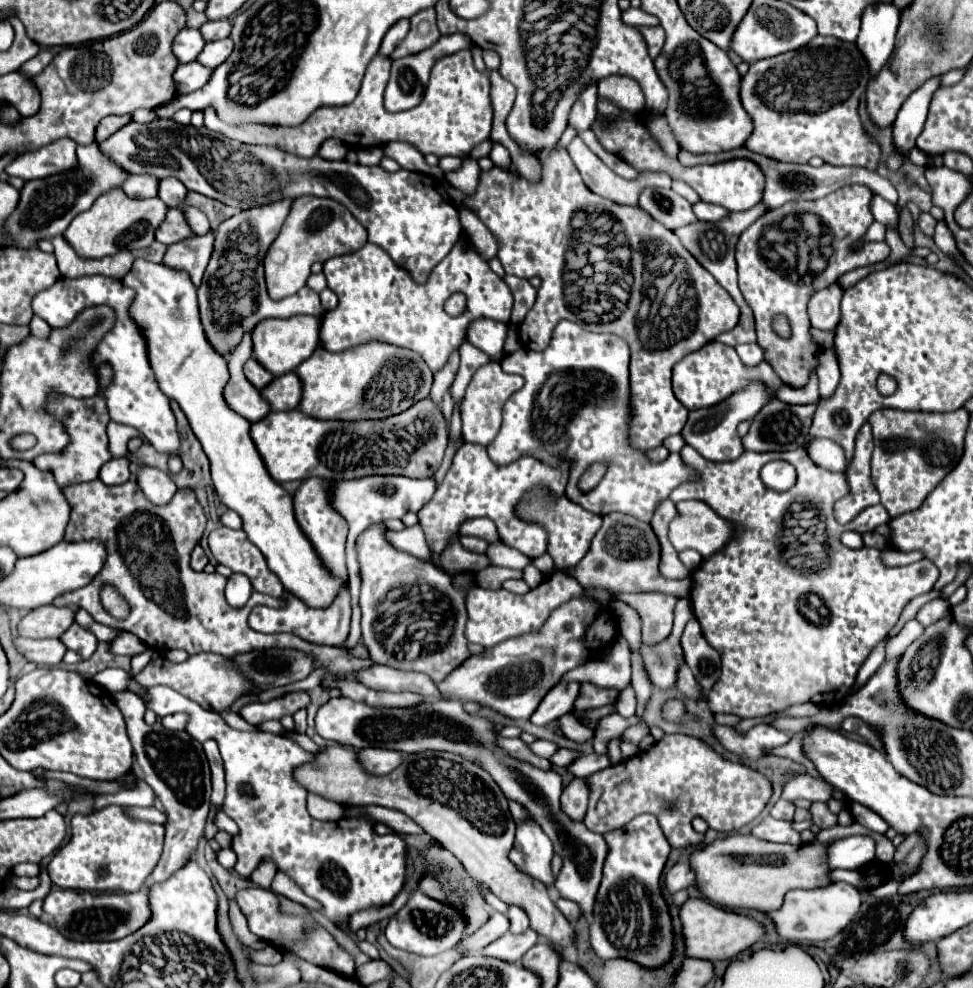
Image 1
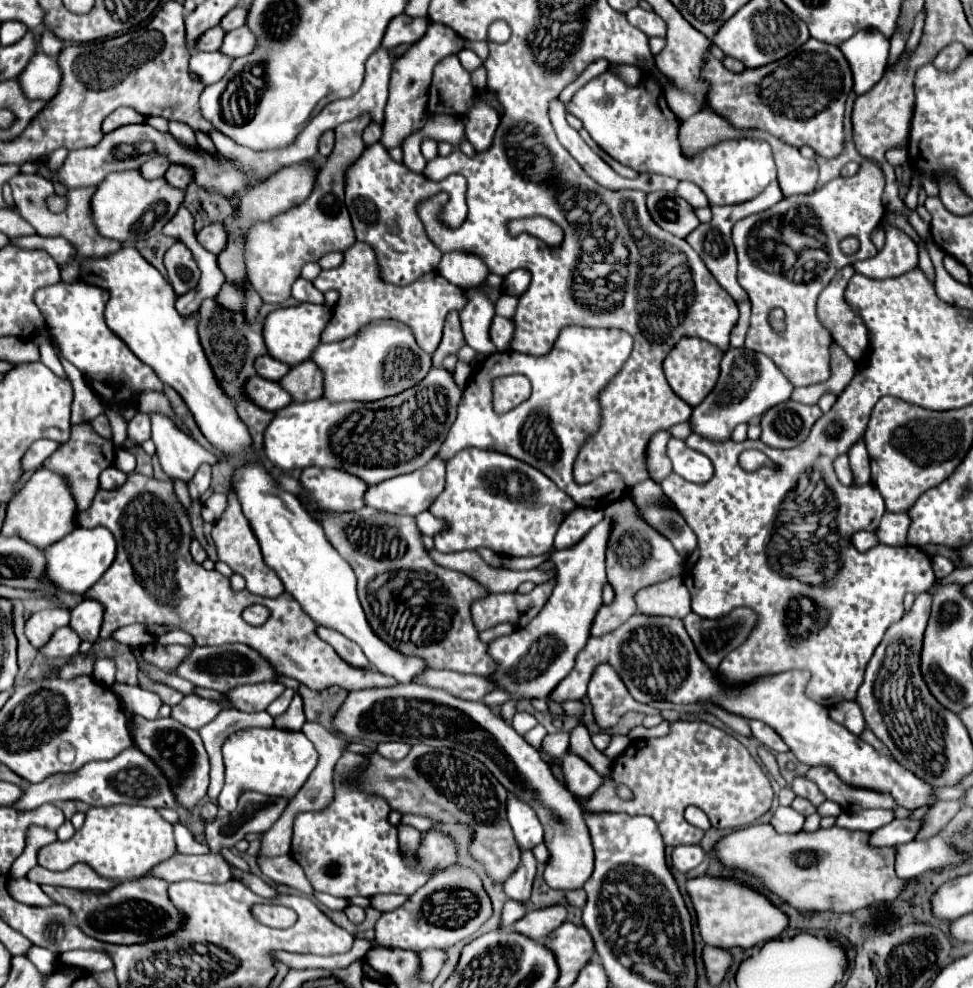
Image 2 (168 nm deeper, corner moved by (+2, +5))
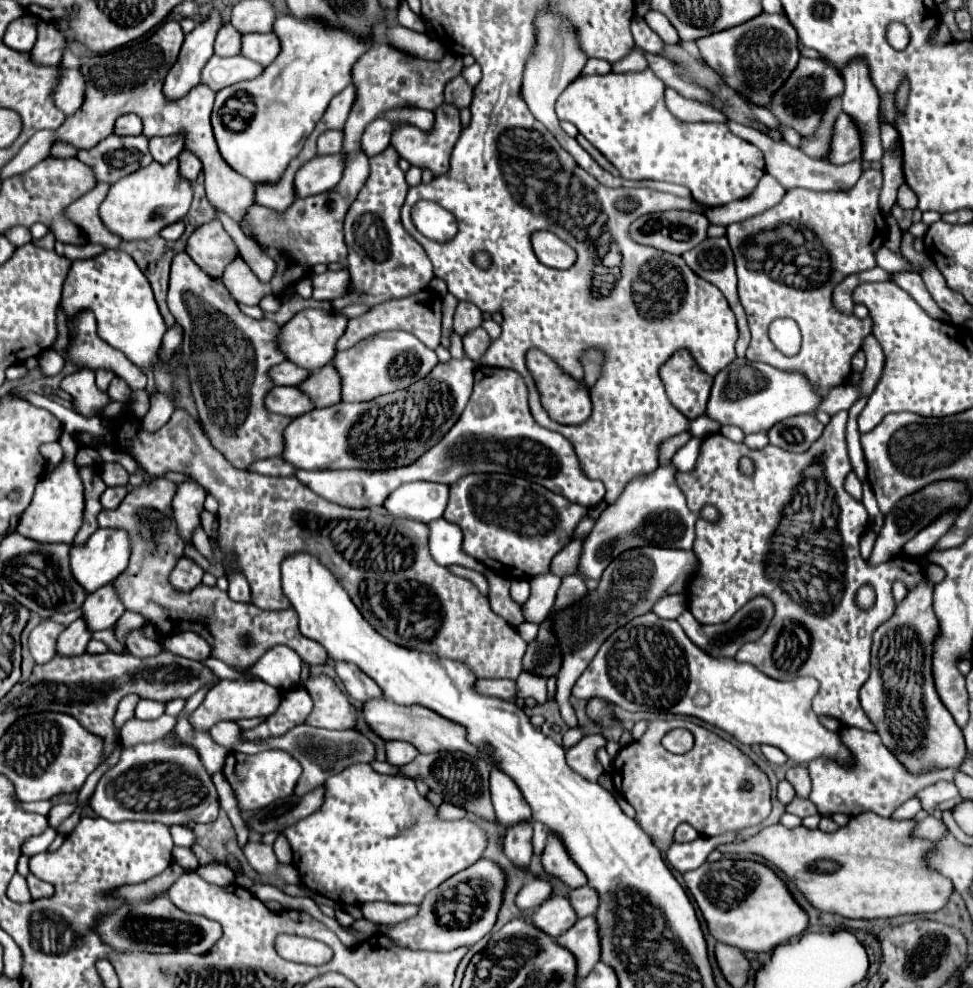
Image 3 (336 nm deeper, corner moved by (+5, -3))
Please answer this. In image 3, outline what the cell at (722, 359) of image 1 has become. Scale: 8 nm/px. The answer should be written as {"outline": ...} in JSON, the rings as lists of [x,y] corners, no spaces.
{"outline":[[[677,351],[661,367],[661,379],[673,407],[689,421],[705,413],[713,379],[695,367],[689,353]]]}

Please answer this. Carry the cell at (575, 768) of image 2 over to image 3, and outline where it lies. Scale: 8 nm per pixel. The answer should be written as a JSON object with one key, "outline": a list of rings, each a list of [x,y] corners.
{"outline":[[[601,733],[583,737],[577,745],[573,745],[567,751],[567,765],[583,775],[589,781],[597,781],[597,777],[603,773],[603,767],[597,759],[597,751],[607,745],[607,739]]]}

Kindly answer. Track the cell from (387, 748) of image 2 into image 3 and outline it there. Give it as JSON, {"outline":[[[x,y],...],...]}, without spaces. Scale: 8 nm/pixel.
{"outline":[[[389,741],[387,743],[387,761],[391,765],[401,767],[401,765],[413,761],[417,755],[419,755],[419,751],[407,741]]]}

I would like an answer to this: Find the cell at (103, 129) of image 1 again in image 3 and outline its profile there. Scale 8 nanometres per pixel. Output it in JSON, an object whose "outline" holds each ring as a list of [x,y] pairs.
{"outline":[[[129,113],[129,115],[121,115],[115,123],[115,133],[117,135],[139,135],[143,129],[141,117]]]}

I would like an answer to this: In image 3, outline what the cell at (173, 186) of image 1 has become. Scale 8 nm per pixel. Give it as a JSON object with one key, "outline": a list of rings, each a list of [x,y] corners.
{"outline":[[[183,149],[183,153],[179,153],[179,171],[185,179],[195,181],[195,177],[201,173],[199,157],[195,157],[195,153],[191,153],[189,149]]]}

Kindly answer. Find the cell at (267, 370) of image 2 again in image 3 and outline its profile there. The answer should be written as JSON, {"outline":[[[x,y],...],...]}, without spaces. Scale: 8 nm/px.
{"outline":[[[285,361],[281,365],[275,365],[269,371],[269,375],[275,385],[299,385],[309,377],[309,371],[291,363],[291,361]]]}

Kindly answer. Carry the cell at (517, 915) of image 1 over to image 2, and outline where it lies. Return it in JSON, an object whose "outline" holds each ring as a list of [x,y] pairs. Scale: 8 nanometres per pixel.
{"outline":[[[524,851],[524,853],[522,853],[520,867],[518,867],[518,869],[512,873],[512,877],[504,883],[504,893],[506,893],[506,897],[508,897],[508,899],[514,899],[514,901],[528,903],[530,891],[532,891],[534,873],[536,873],[536,859],[534,859],[532,851]]]}

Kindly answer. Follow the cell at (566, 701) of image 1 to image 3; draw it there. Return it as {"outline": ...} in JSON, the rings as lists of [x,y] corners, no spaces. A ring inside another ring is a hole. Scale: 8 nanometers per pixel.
{"outline":[[[647,613],[619,627],[601,645],[589,667],[577,679],[573,695],[577,699],[599,697],[625,711],[699,717],[705,723],[723,729],[739,743],[775,745],[795,763],[809,763],[817,757],[851,763],[851,753],[839,741],[839,735],[827,731],[811,709],[811,699],[817,689],[819,683],[813,677],[777,681],[749,663],[711,657],[689,641],[677,621]],[[699,691],[709,695],[705,707],[693,703],[693,697]]]}

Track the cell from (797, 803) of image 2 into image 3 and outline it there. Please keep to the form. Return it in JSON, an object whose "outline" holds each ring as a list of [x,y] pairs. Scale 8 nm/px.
{"outline":[[[795,797],[789,805],[787,805],[787,813],[793,813],[797,817],[807,817],[807,815],[815,815],[817,813],[817,807],[809,801],[809,799],[803,799],[803,797]]]}

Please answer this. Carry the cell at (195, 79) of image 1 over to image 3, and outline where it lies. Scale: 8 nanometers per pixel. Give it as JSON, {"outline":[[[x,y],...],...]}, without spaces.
{"outline":[[[235,55],[235,57],[211,57],[201,73],[201,81],[213,91],[221,91],[223,87],[235,85],[239,81],[249,81],[263,73],[263,65],[255,61]]]}

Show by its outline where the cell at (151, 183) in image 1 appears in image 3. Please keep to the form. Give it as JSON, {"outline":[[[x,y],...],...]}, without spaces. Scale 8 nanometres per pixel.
{"outline":[[[183,133],[149,139],[149,151],[155,161],[169,163],[173,157],[177,157],[183,151]]]}

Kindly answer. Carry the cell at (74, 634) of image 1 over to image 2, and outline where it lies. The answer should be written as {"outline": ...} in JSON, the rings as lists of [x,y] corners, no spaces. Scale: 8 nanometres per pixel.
{"outline":[[[84,599],[78,607],[70,611],[70,629],[74,629],[82,641],[94,643],[102,625],[102,613],[104,609],[98,601]]]}

